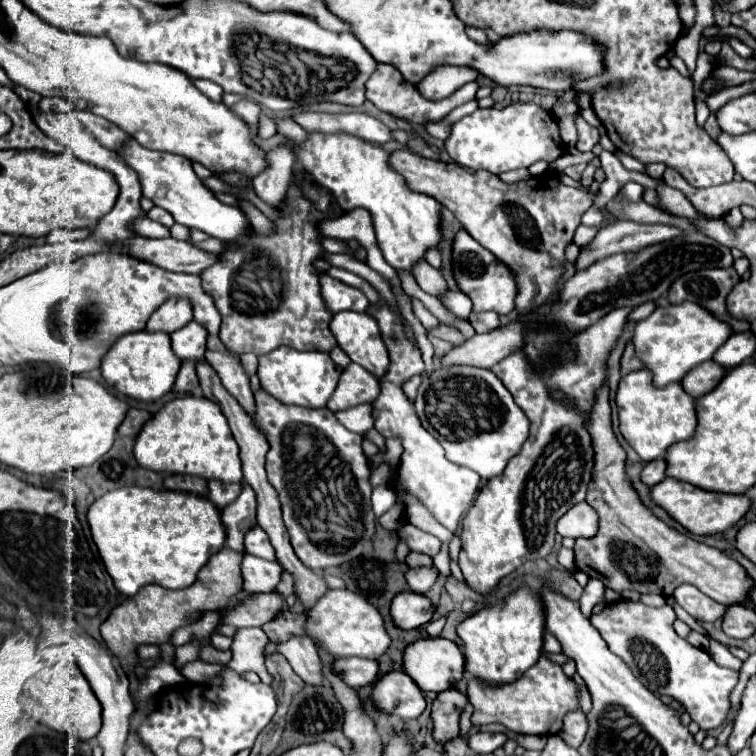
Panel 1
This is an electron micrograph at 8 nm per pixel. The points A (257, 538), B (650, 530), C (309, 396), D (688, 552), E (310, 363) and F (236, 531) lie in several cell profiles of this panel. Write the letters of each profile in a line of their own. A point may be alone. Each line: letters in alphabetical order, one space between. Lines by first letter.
A
B D
C E
F

